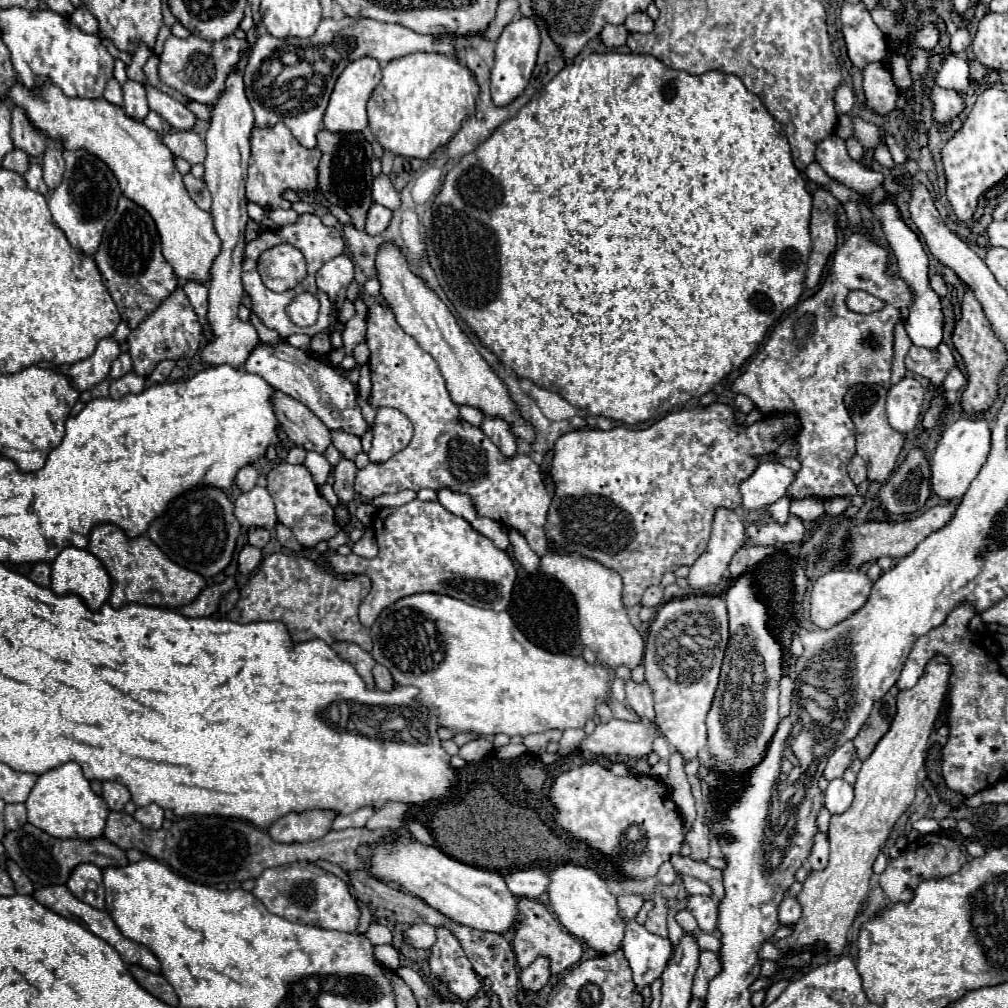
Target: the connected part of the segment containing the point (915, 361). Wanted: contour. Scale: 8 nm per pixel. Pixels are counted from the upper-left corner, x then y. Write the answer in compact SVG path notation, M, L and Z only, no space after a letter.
M941 343L935 351L911 345L905 363L909 371L931 379L933 385L941 385L947 371L951 369L951 363L955 363L955 357L951 347L945 343Z

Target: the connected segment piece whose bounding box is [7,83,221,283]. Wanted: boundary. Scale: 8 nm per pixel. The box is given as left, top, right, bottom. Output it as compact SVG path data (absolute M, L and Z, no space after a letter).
M15 83L7 91L7 99L13 105L23 107L31 125L45 137L61 143L69 151L83 149L93 153L107 163L107 167L115 173L123 195L133 203L139 203L155 219L163 255L179 279L187 279L187 275L199 275L203 283L211 279L211 263L221 251L211 215L199 209L189 197L183 177L175 167L175 155L163 145L157 131L149 129L143 121L129 117L123 107L113 105L103 97L67 97L53 83L43 83L41 89L29 89Z

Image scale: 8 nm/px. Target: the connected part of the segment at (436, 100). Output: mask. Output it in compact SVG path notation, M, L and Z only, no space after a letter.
M411 53L391 59L383 67L383 79L367 103L369 129L377 143L401 157L429 159L461 127L463 119L475 111L479 85L473 73L457 59L441 53Z

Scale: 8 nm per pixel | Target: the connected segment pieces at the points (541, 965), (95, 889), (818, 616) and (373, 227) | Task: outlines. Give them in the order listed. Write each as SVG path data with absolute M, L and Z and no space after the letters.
M539 957L535 963L531 963L527 969L523 969L519 981L521 981L525 991L537 993L539 989L543 989L549 981L549 963L547 963L547 959Z
M81 863L73 869L67 887L77 899L83 899L95 909L105 909L105 889L101 879L101 869L93 863Z
M839 569L839 571L829 571L825 575L821 575L815 583L813 589L809 593L809 603L811 603L811 621L821 627L821 629L829 629L833 625L837 625L839 621L847 619L851 613L855 613L859 607L863 607L863 603L867 601L871 593L871 581L867 579L867 575L859 573L857 569Z
M373 205L371 209L369 209L369 215L367 215L367 233L369 235L379 235L379 233L383 233L387 227L389 227L389 223L391 223L391 217L393 217L393 211L391 209L387 209L387 207L383 207L383 205Z

